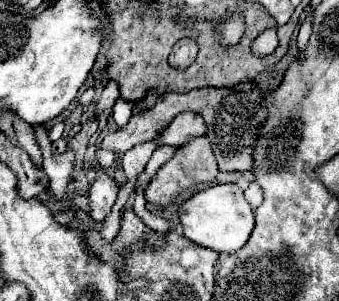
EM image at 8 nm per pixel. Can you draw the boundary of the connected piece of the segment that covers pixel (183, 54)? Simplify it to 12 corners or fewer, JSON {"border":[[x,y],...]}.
{"border":[[190,38],[176,42],[168,62],[184,70],[198,54],[196,42]]}

